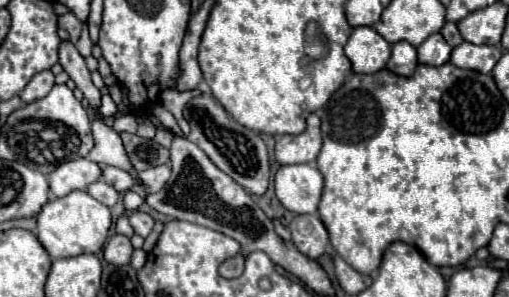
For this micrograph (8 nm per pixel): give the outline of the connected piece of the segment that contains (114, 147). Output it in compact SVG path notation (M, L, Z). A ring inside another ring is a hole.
M93 116L93 138L95 138L95 146L93 150L87 154L89 160L97 162L97 164L105 164L105 166L117 166L121 170L127 170L127 172L135 172L125 150L123 150L123 144L121 144L121 138L119 134L105 126L101 122L101 116Z

